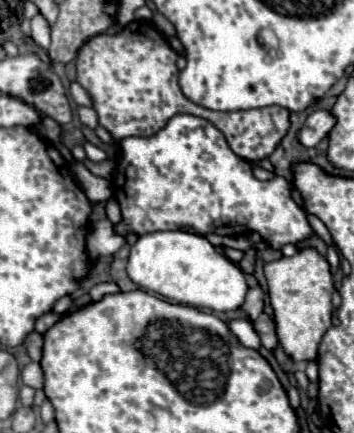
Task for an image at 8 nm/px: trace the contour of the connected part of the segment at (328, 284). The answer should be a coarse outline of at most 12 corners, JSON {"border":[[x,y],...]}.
{"border":[[313,247],[263,267],[277,337],[315,359],[331,327],[329,261]]}

